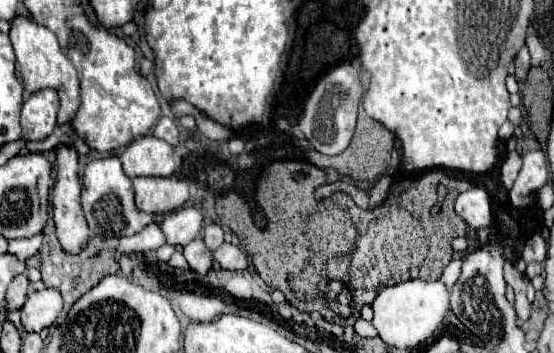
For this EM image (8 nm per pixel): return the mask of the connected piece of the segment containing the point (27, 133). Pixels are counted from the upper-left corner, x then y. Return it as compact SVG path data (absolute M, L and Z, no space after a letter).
M42 89L30 95L22 107L22 139L40 141L46 139L58 123L60 99L56 91Z

